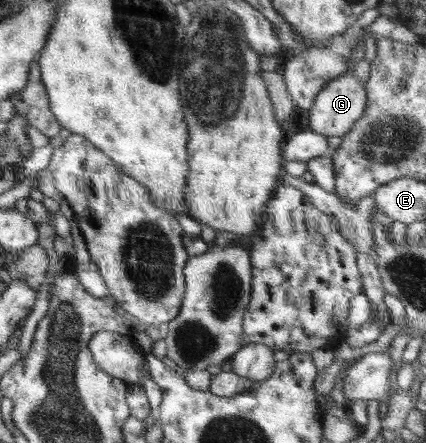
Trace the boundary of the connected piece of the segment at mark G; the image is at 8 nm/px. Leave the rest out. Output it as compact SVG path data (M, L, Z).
M352 71L341 74L337 80L329 82L317 93L310 112L310 129L325 136L343 136L352 129L355 121L362 117L366 109L366 90Z

